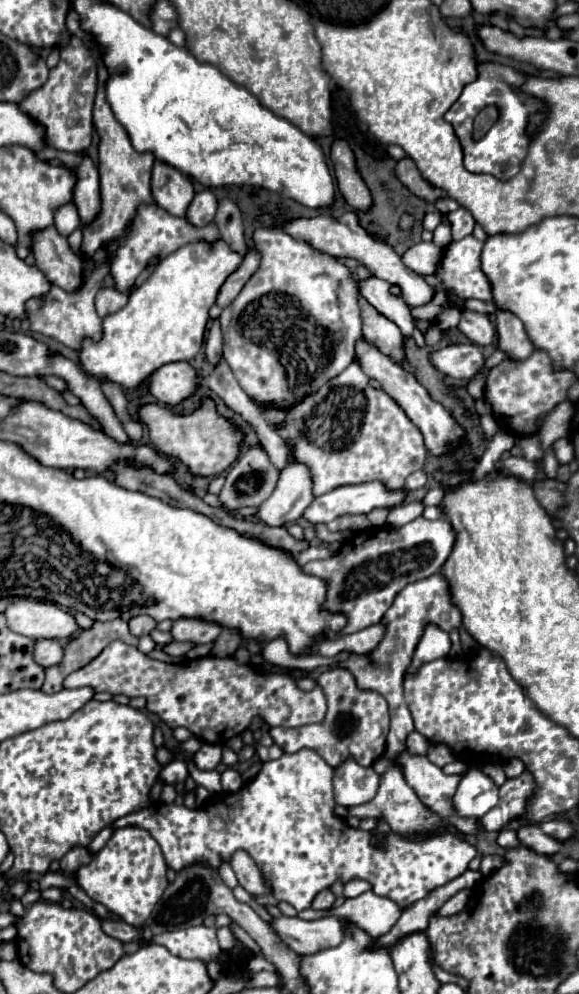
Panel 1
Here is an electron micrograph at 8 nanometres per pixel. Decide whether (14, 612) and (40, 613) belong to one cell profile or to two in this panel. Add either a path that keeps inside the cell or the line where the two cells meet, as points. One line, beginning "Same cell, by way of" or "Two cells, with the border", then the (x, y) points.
Same cell, by way of (27, 616)

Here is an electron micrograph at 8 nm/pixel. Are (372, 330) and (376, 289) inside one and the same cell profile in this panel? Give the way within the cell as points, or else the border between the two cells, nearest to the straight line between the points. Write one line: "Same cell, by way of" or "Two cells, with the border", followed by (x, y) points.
Two cells, with the border (359, 293), (379, 313), (382, 313), (382, 316), (394, 321), (394, 324), (397, 324), (398, 328), (401, 329), (405, 339)

